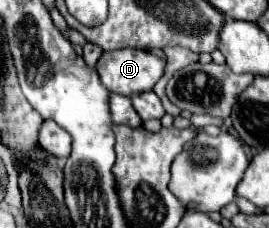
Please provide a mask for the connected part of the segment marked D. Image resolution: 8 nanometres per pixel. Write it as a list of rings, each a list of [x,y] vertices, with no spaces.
[[[118,49],[104,51],[96,71],[102,85],[120,95],[136,91],[150,91],[164,75],[166,61],[154,53],[142,49]]]

